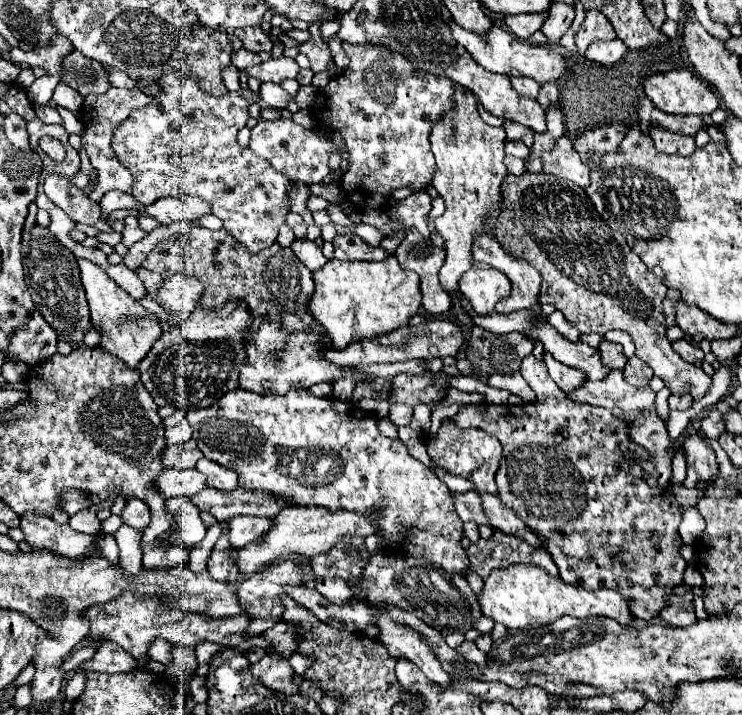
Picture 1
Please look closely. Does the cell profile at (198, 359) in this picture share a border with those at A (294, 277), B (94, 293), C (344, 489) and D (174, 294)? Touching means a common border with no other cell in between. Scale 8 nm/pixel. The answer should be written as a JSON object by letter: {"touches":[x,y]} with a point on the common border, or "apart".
{"A":{"touches":[229,302]},"B":{"touches":[150,349]},"C":{"touches":[214,402]},"D":{"touches":[187,318]}}

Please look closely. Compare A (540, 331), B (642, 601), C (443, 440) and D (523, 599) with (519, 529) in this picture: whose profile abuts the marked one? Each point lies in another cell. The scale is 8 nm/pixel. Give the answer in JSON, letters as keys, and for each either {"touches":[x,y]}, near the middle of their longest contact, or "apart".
{"A":"apart","B":{"touches":[522,520]},"C":{"touches":[489,493]},"D":"apart"}

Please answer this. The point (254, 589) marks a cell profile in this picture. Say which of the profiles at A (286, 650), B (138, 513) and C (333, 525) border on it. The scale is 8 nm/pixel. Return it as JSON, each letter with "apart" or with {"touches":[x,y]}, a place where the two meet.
{"A":{"touches":[270,627]},"B":"apart","C":{"touches":[270,565]}}

